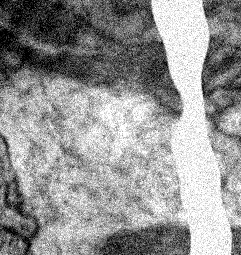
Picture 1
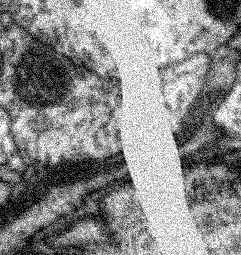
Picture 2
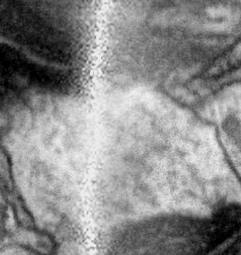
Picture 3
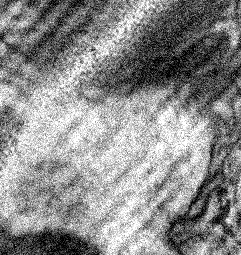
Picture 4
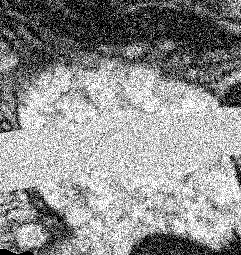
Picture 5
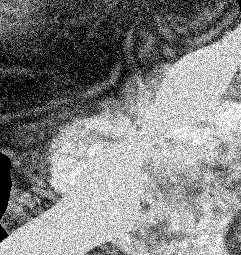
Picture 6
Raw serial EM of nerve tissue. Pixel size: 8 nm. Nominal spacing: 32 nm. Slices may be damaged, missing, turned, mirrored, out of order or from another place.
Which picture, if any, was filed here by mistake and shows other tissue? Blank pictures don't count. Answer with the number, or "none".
2

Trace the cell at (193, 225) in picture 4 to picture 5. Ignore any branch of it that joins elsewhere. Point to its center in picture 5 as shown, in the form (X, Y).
(53, 224)

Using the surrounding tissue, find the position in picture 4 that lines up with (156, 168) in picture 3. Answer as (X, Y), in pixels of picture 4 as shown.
(65, 183)

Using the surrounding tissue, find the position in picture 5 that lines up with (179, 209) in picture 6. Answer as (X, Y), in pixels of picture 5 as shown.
(113, 200)

